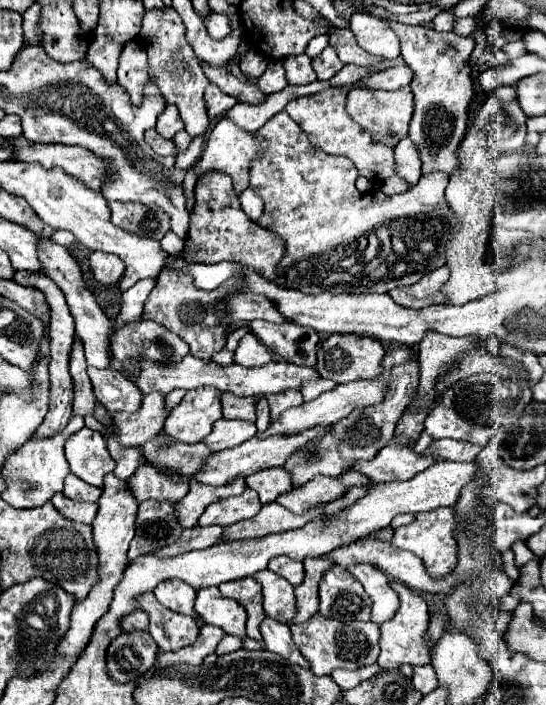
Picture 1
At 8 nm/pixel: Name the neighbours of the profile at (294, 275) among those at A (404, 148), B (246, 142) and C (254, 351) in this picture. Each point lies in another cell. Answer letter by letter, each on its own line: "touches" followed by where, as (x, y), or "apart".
A: touches (416, 182)
B: touches (255, 156)
C: apart

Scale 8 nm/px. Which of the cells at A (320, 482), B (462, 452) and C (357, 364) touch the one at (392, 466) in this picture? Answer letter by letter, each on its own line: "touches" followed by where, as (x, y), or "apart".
A: touches (364, 474)
B: touches (432, 456)
C: apart

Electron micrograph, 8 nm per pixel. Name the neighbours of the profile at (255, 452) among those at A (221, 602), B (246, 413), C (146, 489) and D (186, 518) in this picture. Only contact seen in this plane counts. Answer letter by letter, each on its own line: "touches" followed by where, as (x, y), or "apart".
A: apart
B: apart
C: touches (168, 476)
D: touches (215, 485)

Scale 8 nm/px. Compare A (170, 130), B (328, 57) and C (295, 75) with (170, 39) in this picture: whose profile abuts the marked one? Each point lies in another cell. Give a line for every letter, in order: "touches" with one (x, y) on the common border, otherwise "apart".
A: touches (178, 113)
B: apart
C: apart

